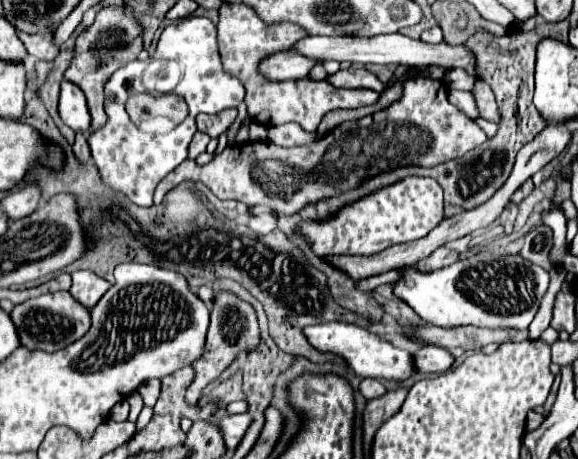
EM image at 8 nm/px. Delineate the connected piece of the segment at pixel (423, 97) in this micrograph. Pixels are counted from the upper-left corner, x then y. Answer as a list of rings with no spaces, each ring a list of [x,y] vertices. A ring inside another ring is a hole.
[[[407,79],[395,103],[363,119],[339,125],[313,145],[281,149],[269,141],[249,141],[227,147],[207,165],[185,159],[157,185],[153,201],[159,205],[167,191],[183,181],[201,181],[219,199],[235,199],[249,207],[267,205],[279,215],[291,215],[311,201],[347,191],[379,171],[401,165],[433,167],[465,155],[485,139],[487,135],[475,121],[447,101],[447,89],[441,81]],[[293,167],[305,173],[293,173]]]

